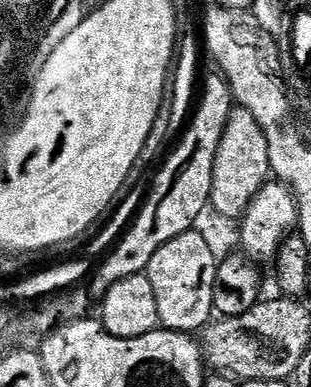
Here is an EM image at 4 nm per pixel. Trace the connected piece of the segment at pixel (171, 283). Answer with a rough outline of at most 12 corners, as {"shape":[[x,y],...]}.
{"shape":[[195,230],[145,272],[168,331],[202,332],[215,311],[217,262]]}

